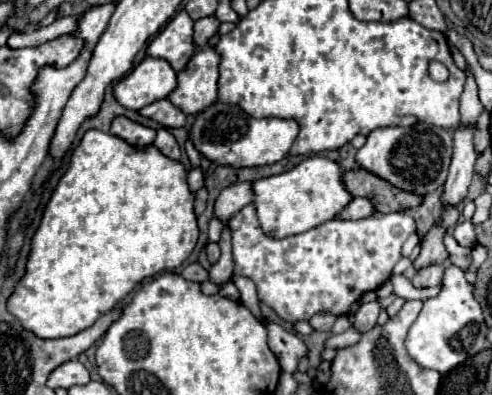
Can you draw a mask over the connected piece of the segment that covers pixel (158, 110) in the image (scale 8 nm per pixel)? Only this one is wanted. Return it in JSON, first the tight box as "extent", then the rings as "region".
{"extent":[139,100,185,130],"region":[[[157,100],[157,102],[141,108],[139,114],[159,122],[163,128],[169,128],[169,130],[185,126],[185,114],[179,108],[175,108],[169,100]]]}

